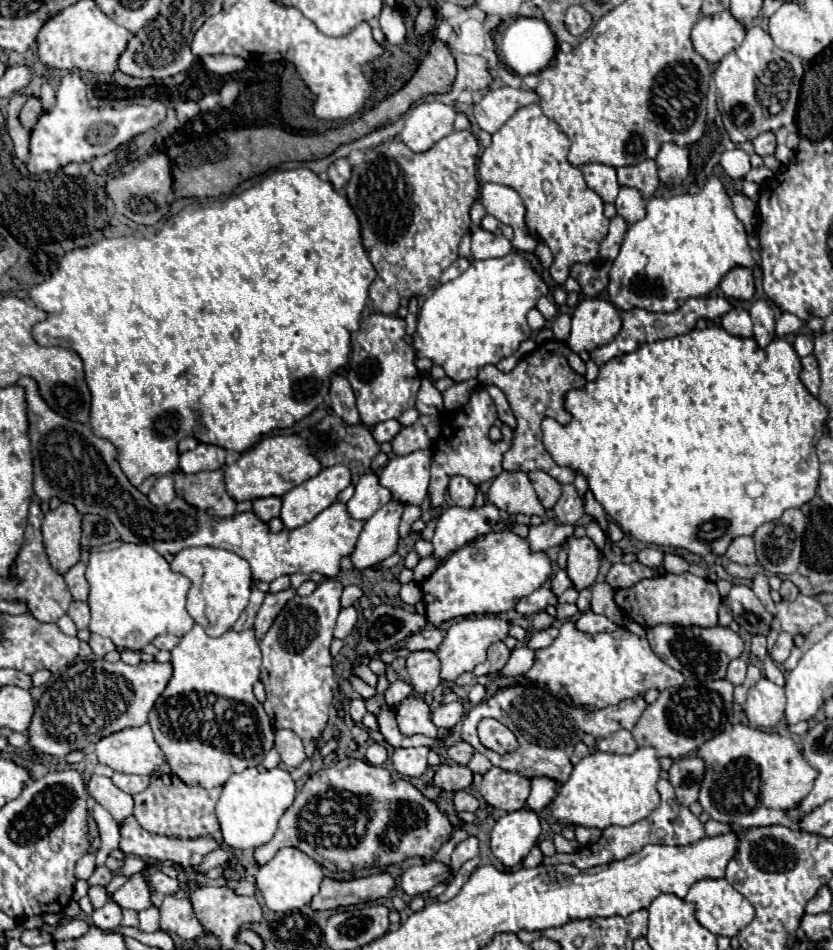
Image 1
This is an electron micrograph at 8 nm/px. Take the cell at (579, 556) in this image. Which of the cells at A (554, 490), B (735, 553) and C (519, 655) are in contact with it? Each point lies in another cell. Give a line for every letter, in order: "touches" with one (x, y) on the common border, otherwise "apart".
A: apart
B: apart
C: apart

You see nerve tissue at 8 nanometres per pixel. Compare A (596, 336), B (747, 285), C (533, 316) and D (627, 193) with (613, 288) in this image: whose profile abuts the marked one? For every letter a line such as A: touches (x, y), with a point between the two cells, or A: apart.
A: touches (612, 304)
B: touches (730, 270)
C: apart
D: touches (643, 216)

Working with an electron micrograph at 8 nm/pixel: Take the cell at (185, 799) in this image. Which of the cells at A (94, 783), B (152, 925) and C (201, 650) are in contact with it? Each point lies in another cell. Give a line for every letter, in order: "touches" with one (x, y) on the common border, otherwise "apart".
A: touches (133, 804)
B: apart
C: touches (185, 782)

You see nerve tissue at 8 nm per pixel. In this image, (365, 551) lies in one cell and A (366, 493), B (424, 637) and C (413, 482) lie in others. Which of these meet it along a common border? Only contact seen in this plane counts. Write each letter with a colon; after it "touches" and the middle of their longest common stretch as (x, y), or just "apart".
A: touches (377, 510)
B: apart
C: touches (398, 501)

